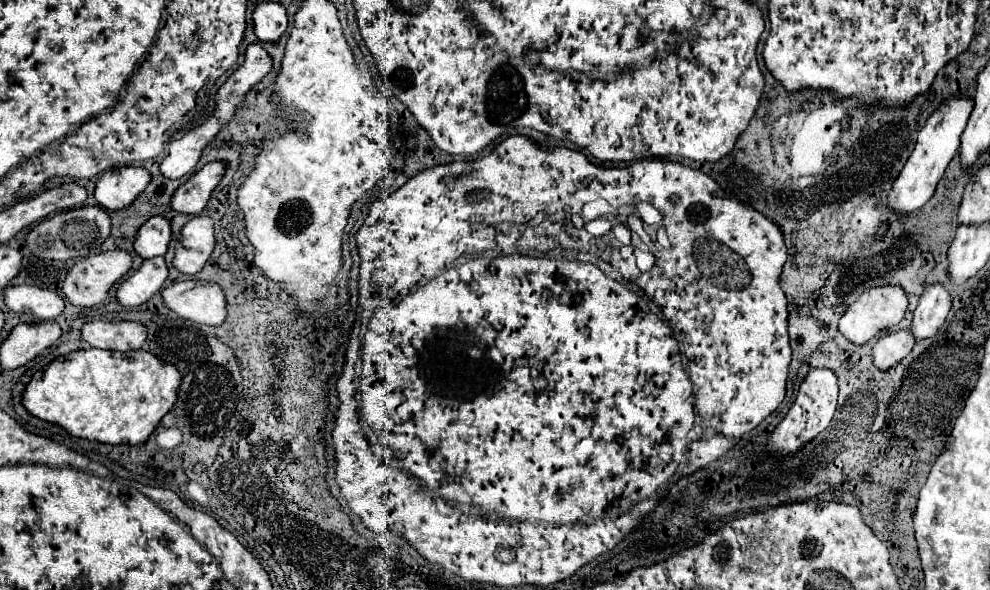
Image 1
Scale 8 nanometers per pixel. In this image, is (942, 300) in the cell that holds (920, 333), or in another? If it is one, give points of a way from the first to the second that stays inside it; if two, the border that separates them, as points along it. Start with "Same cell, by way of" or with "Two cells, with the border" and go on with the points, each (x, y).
Same cell, by way of (942, 306)

